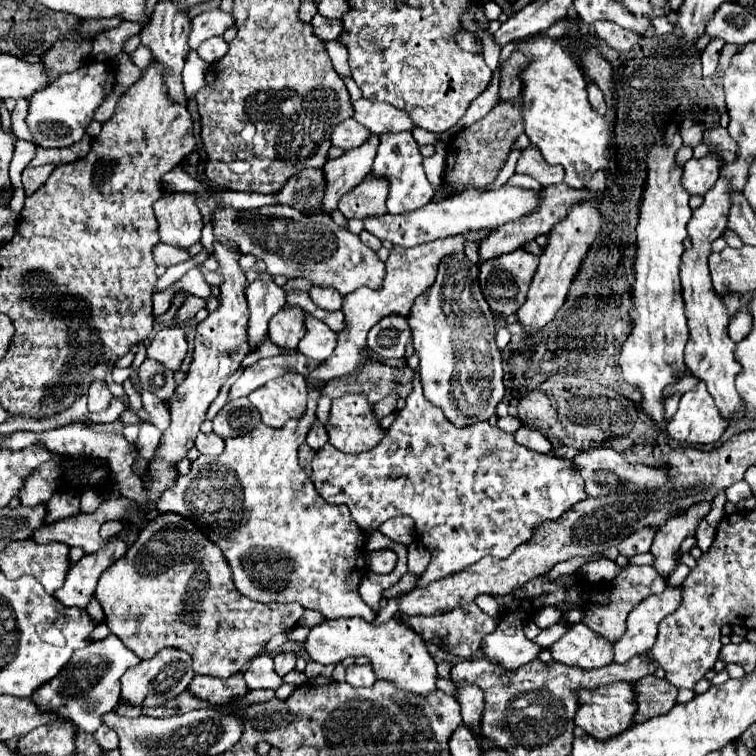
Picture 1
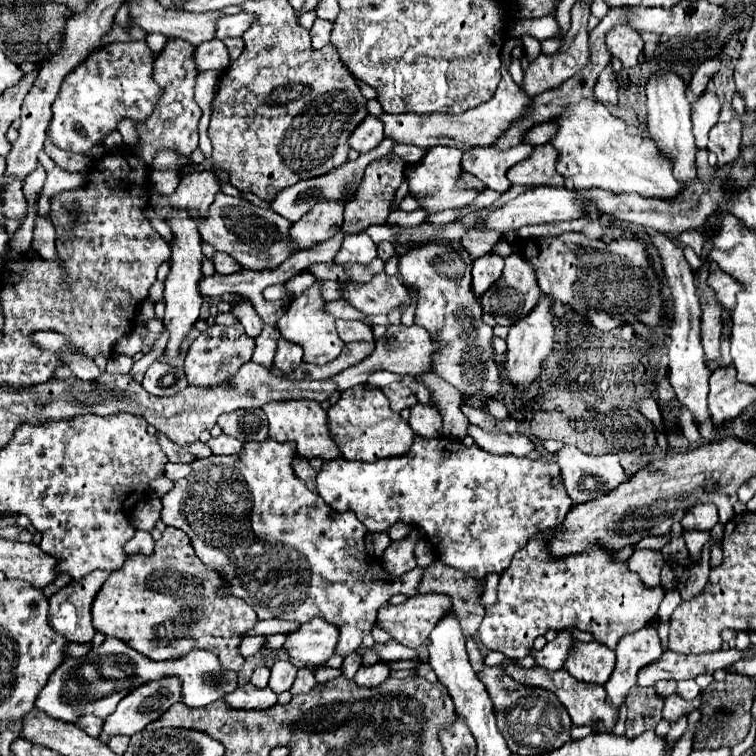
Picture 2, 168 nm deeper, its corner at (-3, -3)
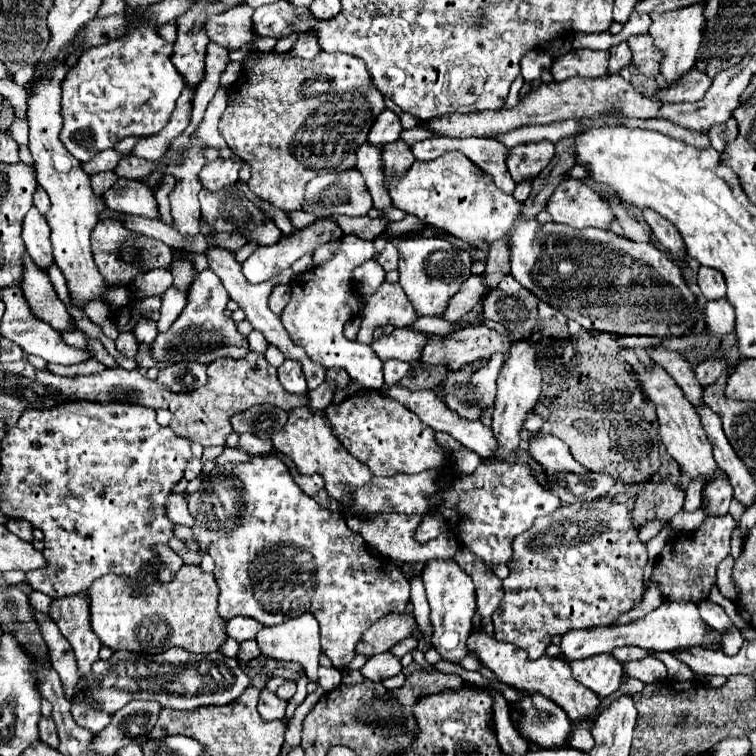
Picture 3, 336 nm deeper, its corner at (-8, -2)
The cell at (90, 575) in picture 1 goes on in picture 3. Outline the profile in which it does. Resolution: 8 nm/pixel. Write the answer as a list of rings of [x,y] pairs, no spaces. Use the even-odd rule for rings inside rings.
[[[77,594],[53,600],[51,618],[75,652],[79,676],[87,678],[91,674],[91,666],[99,660],[101,648],[99,638],[91,632],[87,596]]]

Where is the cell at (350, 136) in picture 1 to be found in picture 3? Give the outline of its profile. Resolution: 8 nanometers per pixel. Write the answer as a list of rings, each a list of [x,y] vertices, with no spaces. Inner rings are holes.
[[[383,110],[377,116],[377,120],[375,120],[375,124],[373,124],[371,132],[369,132],[369,144],[385,146],[389,142],[399,140],[401,132],[403,132],[403,128],[401,128],[399,116],[395,112],[391,112],[391,110]]]

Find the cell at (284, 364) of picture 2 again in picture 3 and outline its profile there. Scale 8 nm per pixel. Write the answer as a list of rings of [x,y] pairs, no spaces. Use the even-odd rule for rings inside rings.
[[[285,360],[285,364],[279,368],[279,382],[291,394],[307,394],[309,392],[305,376],[301,372],[301,366],[295,360]]]

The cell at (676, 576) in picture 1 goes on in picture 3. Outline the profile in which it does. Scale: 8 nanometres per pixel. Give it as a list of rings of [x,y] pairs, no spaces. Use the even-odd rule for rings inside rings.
[[[647,656],[643,660],[623,662],[623,674],[627,674],[627,678],[637,678],[643,684],[653,684],[653,682],[667,678],[667,668],[661,660]]]

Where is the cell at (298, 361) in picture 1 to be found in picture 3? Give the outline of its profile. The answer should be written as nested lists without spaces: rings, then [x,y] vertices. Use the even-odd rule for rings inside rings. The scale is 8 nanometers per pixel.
[[[395,328],[391,336],[381,336],[371,346],[381,360],[395,358],[409,364],[419,360],[419,348],[427,344],[427,332],[419,332],[413,328]]]

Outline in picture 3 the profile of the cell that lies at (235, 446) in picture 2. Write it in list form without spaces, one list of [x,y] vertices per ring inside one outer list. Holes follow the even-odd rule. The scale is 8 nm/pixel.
[[[241,434],[239,436],[239,446],[251,454],[251,456],[261,456],[261,454],[269,454],[273,450],[273,444],[271,440],[261,440],[253,434]]]

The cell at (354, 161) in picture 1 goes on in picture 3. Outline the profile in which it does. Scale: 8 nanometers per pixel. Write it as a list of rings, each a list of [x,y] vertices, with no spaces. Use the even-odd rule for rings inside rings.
[[[325,218],[325,220],[319,220],[303,230],[297,230],[293,236],[289,238],[281,238],[275,246],[261,246],[257,248],[245,262],[243,262],[243,274],[245,278],[251,282],[251,284],[259,284],[259,282],[265,282],[265,280],[271,280],[273,276],[277,276],[279,272],[283,272],[285,268],[291,268],[291,264],[295,260],[299,260],[303,254],[309,254],[309,252],[315,252],[321,244],[325,242],[331,242],[331,240],[339,240],[343,236],[341,228],[331,220],[331,218]]]

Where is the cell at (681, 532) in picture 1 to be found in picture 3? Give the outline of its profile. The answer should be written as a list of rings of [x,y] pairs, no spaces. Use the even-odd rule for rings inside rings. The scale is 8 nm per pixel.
[[[727,476],[723,478],[715,478],[707,490],[707,510],[713,516],[725,516],[729,510],[729,504],[733,500],[733,492],[731,492],[731,484],[727,480]]]

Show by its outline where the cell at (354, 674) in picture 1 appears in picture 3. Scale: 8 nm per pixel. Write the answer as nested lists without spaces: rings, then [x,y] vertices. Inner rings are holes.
[[[385,652],[385,654],[377,654],[377,656],[369,658],[365,662],[365,666],[361,668],[361,674],[365,678],[369,678],[371,682],[383,682],[385,678],[401,674],[401,670],[403,670],[401,658]]]

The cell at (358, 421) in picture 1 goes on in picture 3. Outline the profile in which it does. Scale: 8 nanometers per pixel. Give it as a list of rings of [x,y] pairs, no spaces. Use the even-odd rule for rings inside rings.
[[[377,390],[359,392],[339,406],[331,404],[323,410],[323,414],[343,448],[359,462],[367,464],[375,476],[395,476],[399,472],[417,474],[449,464],[451,456],[437,444],[435,430],[427,428],[405,406],[383,398]]]

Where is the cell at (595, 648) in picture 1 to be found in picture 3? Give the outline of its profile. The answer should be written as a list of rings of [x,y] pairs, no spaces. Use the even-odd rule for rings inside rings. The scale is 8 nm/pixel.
[[[611,654],[591,656],[587,660],[573,660],[571,670],[573,678],[579,684],[591,688],[599,698],[607,698],[621,686],[621,662],[617,662]]]

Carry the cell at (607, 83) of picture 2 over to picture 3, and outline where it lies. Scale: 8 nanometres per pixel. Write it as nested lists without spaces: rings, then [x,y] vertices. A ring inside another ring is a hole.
[[[619,42],[615,46],[609,48],[611,52],[611,60],[609,60],[609,74],[617,74],[625,64],[631,62],[631,50],[627,46],[627,42]]]

